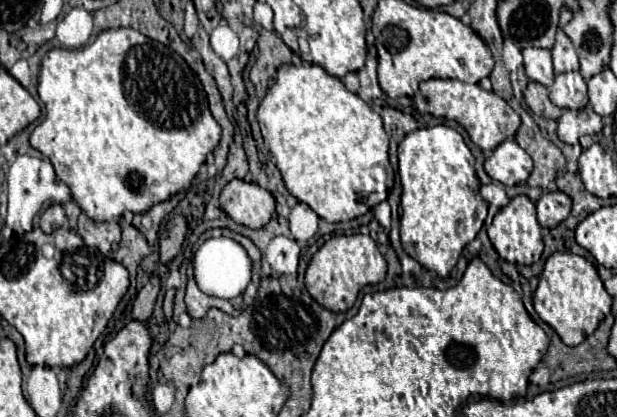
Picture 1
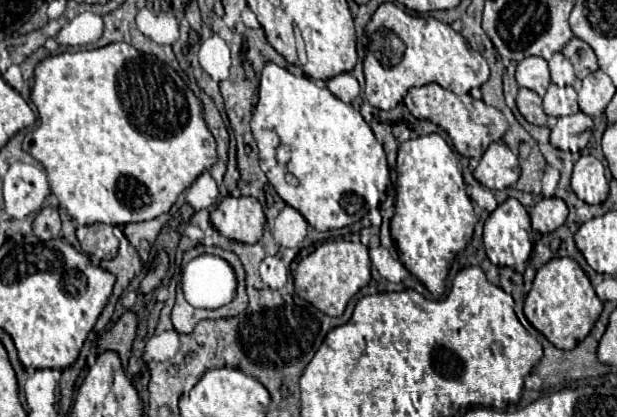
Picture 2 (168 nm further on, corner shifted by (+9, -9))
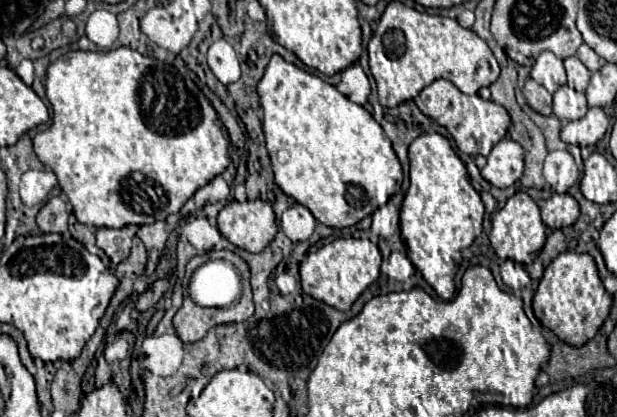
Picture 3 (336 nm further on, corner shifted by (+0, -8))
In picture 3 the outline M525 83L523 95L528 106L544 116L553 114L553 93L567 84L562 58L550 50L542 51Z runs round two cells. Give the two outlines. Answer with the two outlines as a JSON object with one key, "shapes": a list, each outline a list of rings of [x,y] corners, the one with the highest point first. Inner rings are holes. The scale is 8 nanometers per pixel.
{"shapes":[[[[542,51],[531,67],[529,78],[543,85],[548,93],[553,94],[559,87],[567,84],[567,74],[562,58],[552,51]]],[[[526,78],[525,83],[523,95],[528,106],[544,116],[553,114],[553,94],[532,78]]]]}

